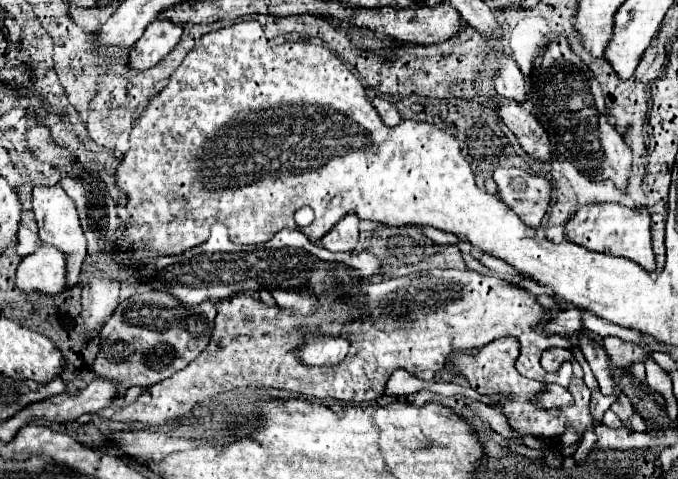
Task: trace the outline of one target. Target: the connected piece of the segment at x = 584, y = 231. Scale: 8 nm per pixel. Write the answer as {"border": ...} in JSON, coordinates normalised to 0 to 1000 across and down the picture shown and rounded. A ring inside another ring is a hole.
{"border":[[[873,424],[855,432],[835,466],[835,495],[870,524],[897,528],[938,545],[953,566],[968,566],[968,541],[959,499],[959,441],[956,432],[923,432],[917,424]]]}

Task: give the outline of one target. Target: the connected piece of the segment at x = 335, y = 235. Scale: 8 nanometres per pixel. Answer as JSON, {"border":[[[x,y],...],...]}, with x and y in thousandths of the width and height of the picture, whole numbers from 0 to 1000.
{"border":[[[522,445],[507,449],[490,474],[490,482],[484,482],[475,495],[475,511],[484,524],[519,524],[528,507],[528,466],[531,466],[531,457]]]}

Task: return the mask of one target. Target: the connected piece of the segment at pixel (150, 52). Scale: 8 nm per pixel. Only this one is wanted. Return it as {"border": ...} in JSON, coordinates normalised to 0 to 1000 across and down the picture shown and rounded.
{"border":[[[230,40],[227,48],[221,48],[221,56],[215,56],[212,73],[201,90],[204,115],[192,123],[192,140],[215,144],[233,132],[265,86],[268,65],[268,52],[260,52],[248,40]]]}

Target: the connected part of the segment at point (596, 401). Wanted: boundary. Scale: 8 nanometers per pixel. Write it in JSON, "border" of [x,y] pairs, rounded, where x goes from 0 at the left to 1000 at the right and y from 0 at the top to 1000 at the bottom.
{"border":[[[876,808],[876,816],[873,816],[873,841],[870,841],[870,858],[873,858],[873,866],[876,866],[876,887],[882,887],[885,883],[885,875],[888,875],[888,866],[903,850],[903,841],[909,841],[909,833],[912,833],[912,820],[903,820],[903,825],[888,825],[879,808]]]}

